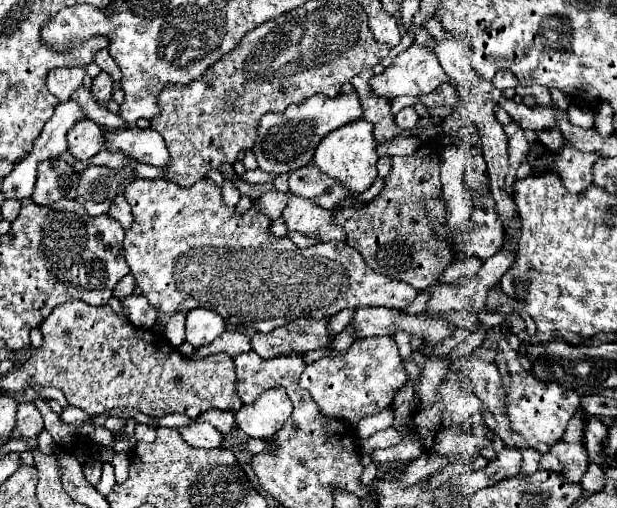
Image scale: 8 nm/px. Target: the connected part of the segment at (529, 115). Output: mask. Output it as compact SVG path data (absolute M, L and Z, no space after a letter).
M501 99L499 105L523 127L523 129L535 129L535 131L545 131L557 125L555 119L555 107L543 107L543 105L535 105L535 107L527 107L523 103L515 103L509 99Z

